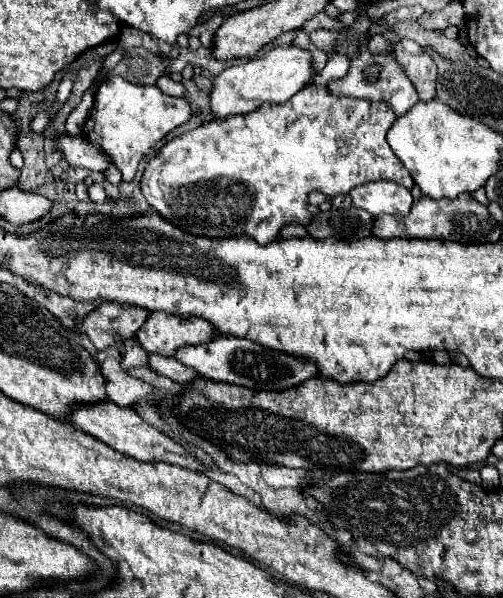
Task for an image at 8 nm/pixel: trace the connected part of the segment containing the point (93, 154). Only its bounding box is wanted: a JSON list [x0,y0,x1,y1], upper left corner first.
[54,135,110,171]

